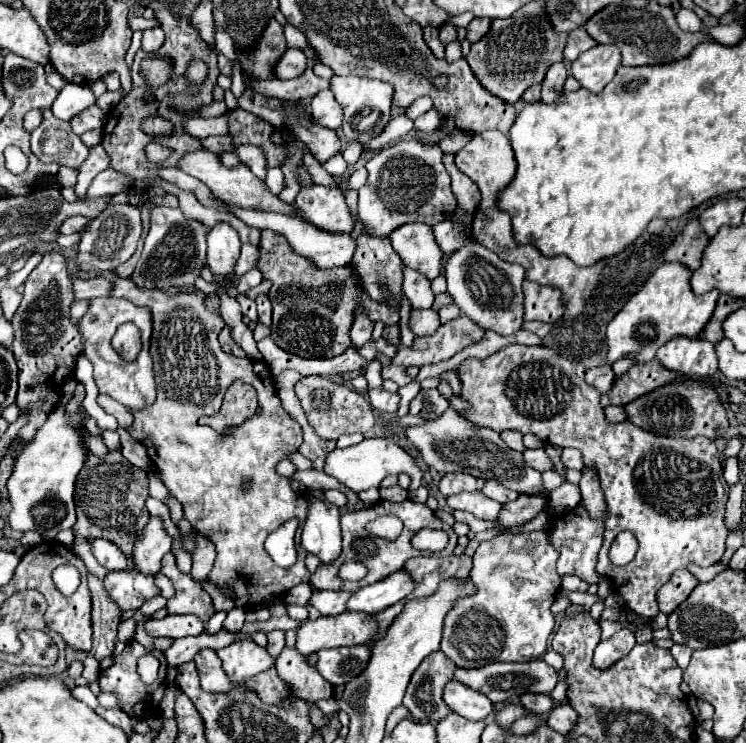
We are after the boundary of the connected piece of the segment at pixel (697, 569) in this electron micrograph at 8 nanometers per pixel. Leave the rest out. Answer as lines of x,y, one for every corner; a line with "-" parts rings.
719,562
713,564
713,566
707,566
707,568
701,568
701,566
697,566
697,564
687,564
687,570
689,570
699,582
707,582
707,580
711,580
711,578
717,576
723,568
725,568
725,566
721,566

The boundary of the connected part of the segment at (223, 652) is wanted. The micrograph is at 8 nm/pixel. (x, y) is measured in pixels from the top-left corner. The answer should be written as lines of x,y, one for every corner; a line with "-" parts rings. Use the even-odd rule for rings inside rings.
239,638
237,642
217,650
217,656
223,662
223,670
229,680
237,686
263,670
275,666
275,658
267,652
267,648
257,646
251,638

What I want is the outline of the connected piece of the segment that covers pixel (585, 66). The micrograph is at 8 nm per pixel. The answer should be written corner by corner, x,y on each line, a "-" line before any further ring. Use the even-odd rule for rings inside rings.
599,44
583,52
571,64
571,76
589,92
601,92
615,76
621,64
621,54
617,46

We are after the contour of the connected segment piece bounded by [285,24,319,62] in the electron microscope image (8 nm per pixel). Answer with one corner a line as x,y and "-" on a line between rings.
287,24
287,26
285,26
285,38
287,38
287,44
289,44
289,46
303,50
307,58
311,58
311,60
319,62
319,54
317,54
317,52
315,52
315,48
307,42
307,38
305,38
305,34
303,34
301,30
297,30
295,26

